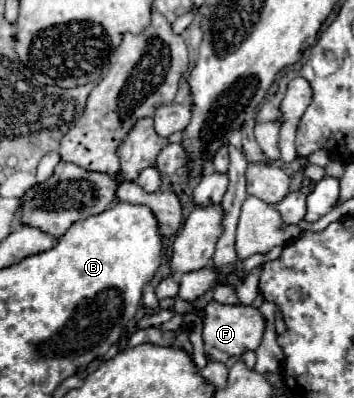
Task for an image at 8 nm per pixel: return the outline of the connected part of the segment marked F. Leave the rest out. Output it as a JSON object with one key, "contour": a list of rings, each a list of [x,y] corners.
{"contour":[[[209,302],[205,306],[205,318],[203,318],[203,340],[205,340],[205,354],[211,360],[217,362],[227,362],[231,356],[241,356],[249,350],[257,350],[263,334],[267,320],[263,314],[253,308],[253,306],[223,306],[219,302]]]}

